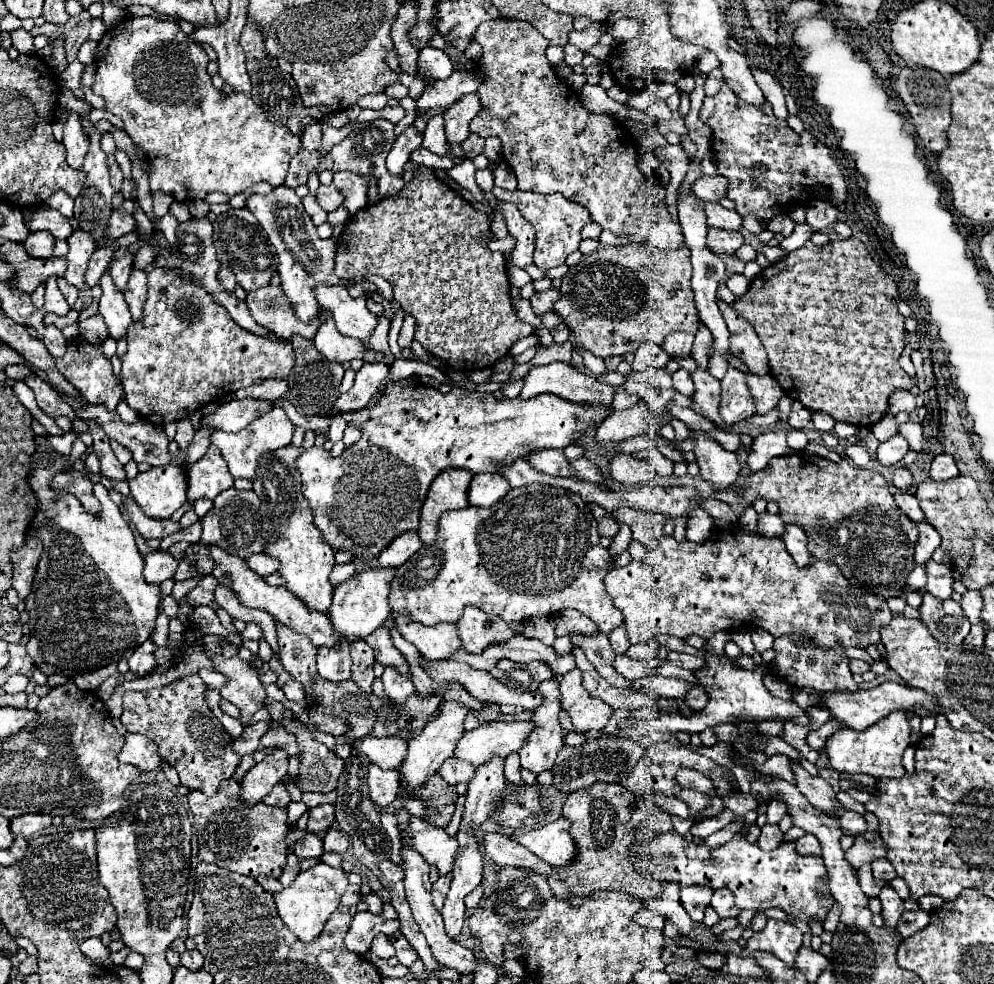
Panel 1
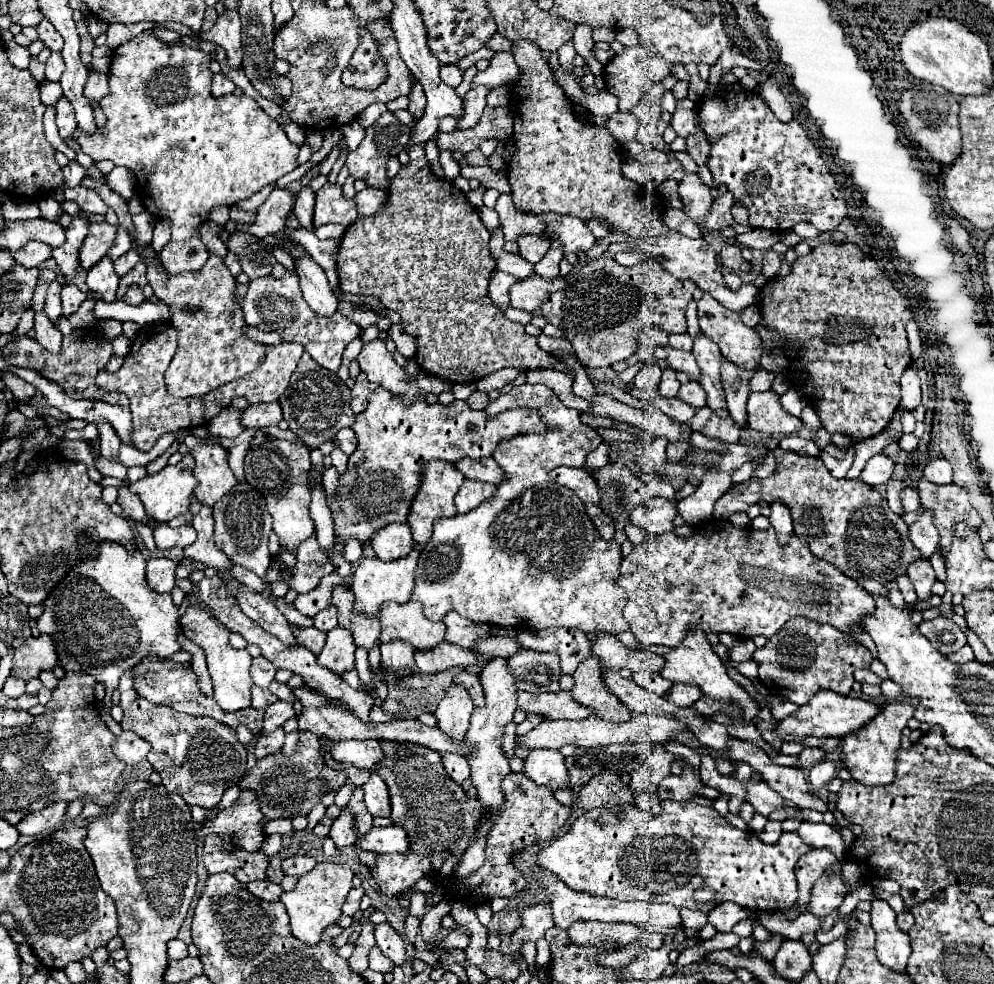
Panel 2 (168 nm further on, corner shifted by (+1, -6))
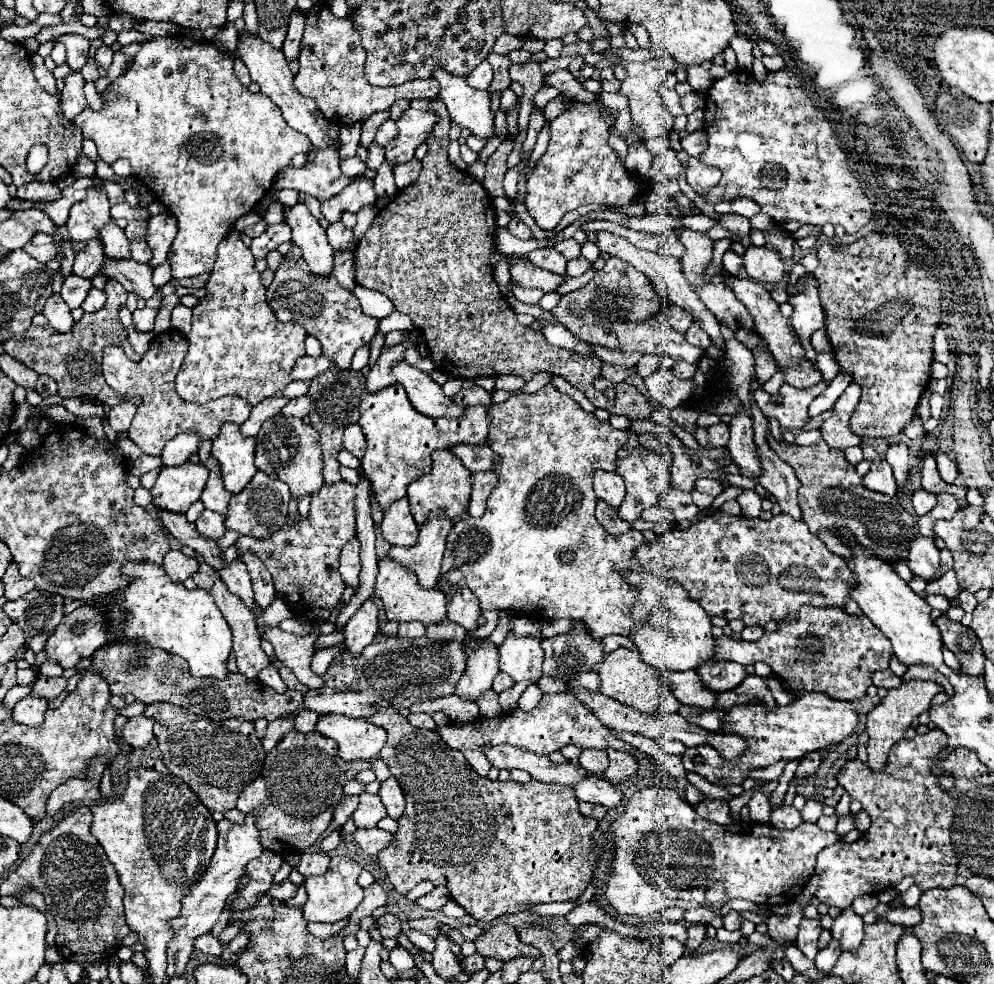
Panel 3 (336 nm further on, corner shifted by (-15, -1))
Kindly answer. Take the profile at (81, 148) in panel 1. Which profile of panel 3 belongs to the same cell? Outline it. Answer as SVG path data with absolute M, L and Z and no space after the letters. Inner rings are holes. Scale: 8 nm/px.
M72 72L64 78L64 88L60 92L60 106L66 120L72 120L86 108L86 98L82 88L84 88L84 78L80 72Z

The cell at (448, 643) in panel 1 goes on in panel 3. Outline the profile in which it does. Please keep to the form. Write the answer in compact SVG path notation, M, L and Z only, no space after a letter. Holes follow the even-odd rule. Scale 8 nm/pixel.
M384 556L378 560L378 576L376 576L376 586L374 586L374 594L384 602L384 612L388 620L396 620L396 622L412 622L412 620L420 620L422 624L430 624L430 622L440 622L446 618L446 596L438 590L426 590L418 584L416 574L412 574L412 570L404 568L400 562L392 560L390 556Z

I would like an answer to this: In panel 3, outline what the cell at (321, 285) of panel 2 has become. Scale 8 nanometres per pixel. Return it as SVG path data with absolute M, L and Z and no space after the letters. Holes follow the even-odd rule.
M304 202L288 210L286 224L292 228L292 242L302 250L302 258L308 262L310 270L318 274L318 254L324 254L324 250L328 254L326 230L320 228Z

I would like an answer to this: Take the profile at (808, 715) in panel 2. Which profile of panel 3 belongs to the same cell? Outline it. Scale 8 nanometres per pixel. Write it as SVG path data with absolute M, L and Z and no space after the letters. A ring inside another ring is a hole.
M804 692L788 706L766 708L764 704L738 704L732 706L722 720L722 734L736 734L748 742L748 748L736 760L726 760L708 744L698 746L700 762L696 762L694 772L700 774L710 784L730 786L742 784L752 770L766 768L776 764L778 760L790 762L800 760L814 750L824 750L830 744L840 744L844 738L854 734L858 724L858 714L850 702L832 702L832 698L824 698L824 694Z

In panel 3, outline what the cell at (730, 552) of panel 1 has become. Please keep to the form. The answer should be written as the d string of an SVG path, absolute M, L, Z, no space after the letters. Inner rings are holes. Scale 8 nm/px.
M716 510L702 522L692 524L688 530L666 530L656 536L654 542L644 542L634 550L634 556L642 570L656 576L664 576L684 586L694 602L698 602L708 616L722 616L726 620L742 620L746 626L764 626L766 622L782 622L788 614L800 606L844 606L850 598L854 584L852 572L842 556L832 554L824 542L812 534L802 520L794 520L788 514L774 516L764 522L760 518L728 516Z

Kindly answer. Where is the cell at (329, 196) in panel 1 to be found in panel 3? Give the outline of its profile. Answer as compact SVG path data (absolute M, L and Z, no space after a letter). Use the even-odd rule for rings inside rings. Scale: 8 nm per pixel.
M360 176L352 184L348 184L340 194L322 202L320 210L328 222L338 222L344 212L358 212L364 206L372 206L376 198L378 196L374 192L374 182L366 176Z

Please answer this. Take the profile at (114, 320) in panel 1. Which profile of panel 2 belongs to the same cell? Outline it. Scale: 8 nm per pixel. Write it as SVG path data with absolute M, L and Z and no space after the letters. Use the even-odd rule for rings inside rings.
M104 257L98 261L90 271L88 271L88 287L90 291L98 293L104 303L114 303L116 301L116 291L118 291L118 275L112 267L110 257Z

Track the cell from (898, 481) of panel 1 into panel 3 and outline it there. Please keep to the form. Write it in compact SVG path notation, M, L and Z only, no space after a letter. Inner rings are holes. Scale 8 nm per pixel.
M916 490L912 496L912 506L914 506L914 512L918 516L922 516L936 506L936 496L932 492L926 492L926 490Z

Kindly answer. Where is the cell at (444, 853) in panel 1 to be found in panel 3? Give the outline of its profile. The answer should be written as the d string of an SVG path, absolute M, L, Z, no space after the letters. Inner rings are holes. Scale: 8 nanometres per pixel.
M358 828L354 832L354 840L356 844L368 854L378 854L378 850L382 850L386 846L386 842L392 840L392 834L380 830L380 828Z

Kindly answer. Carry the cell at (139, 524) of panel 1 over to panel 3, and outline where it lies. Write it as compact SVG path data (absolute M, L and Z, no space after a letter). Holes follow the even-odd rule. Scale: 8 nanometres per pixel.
M204 510L196 520L196 528L202 536L212 538L212 540L220 540L226 534L226 524L224 522L226 522L226 516Z

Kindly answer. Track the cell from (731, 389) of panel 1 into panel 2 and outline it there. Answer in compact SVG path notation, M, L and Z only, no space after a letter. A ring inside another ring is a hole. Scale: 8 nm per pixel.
M714 413L708 419L708 423L702 429L702 433L708 435L708 437L718 437L718 439L722 439L726 443L738 443L740 437L742 437L742 433L744 433L744 429L746 427L738 427L732 417L718 417Z

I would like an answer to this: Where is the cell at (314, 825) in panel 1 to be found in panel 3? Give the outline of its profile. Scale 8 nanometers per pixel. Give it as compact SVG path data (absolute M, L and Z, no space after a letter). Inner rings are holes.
M342 796L342 800L336 804L336 810L334 810L334 822L342 826L356 808L358 808L358 796Z

